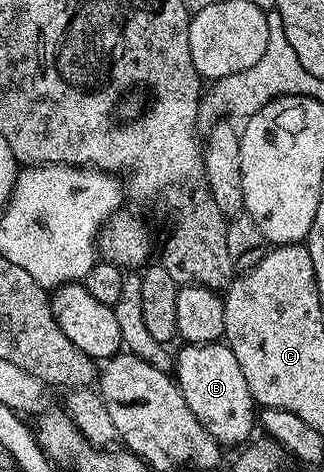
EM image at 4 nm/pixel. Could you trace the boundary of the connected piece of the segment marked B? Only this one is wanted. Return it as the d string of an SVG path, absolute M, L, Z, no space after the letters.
M224 341L198 346L185 344L180 348L182 350L175 354L175 381L181 387L183 400L187 400L187 408L195 412L195 420L199 420L222 447L240 447L248 443L253 426L255 430L255 403L247 388L243 368L239 368L239 360L235 360L235 352L231 352Z

